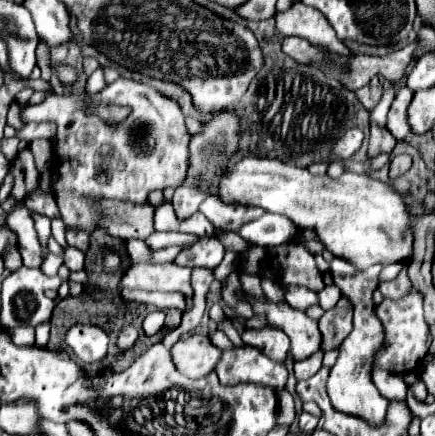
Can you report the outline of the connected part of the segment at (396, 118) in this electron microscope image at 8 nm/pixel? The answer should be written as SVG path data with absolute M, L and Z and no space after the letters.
M401 86L387 116L387 128L399 140L411 134L411 126L407 126L407 106L411 104L413 96L415 96L413 90L407 90L407 86Z

